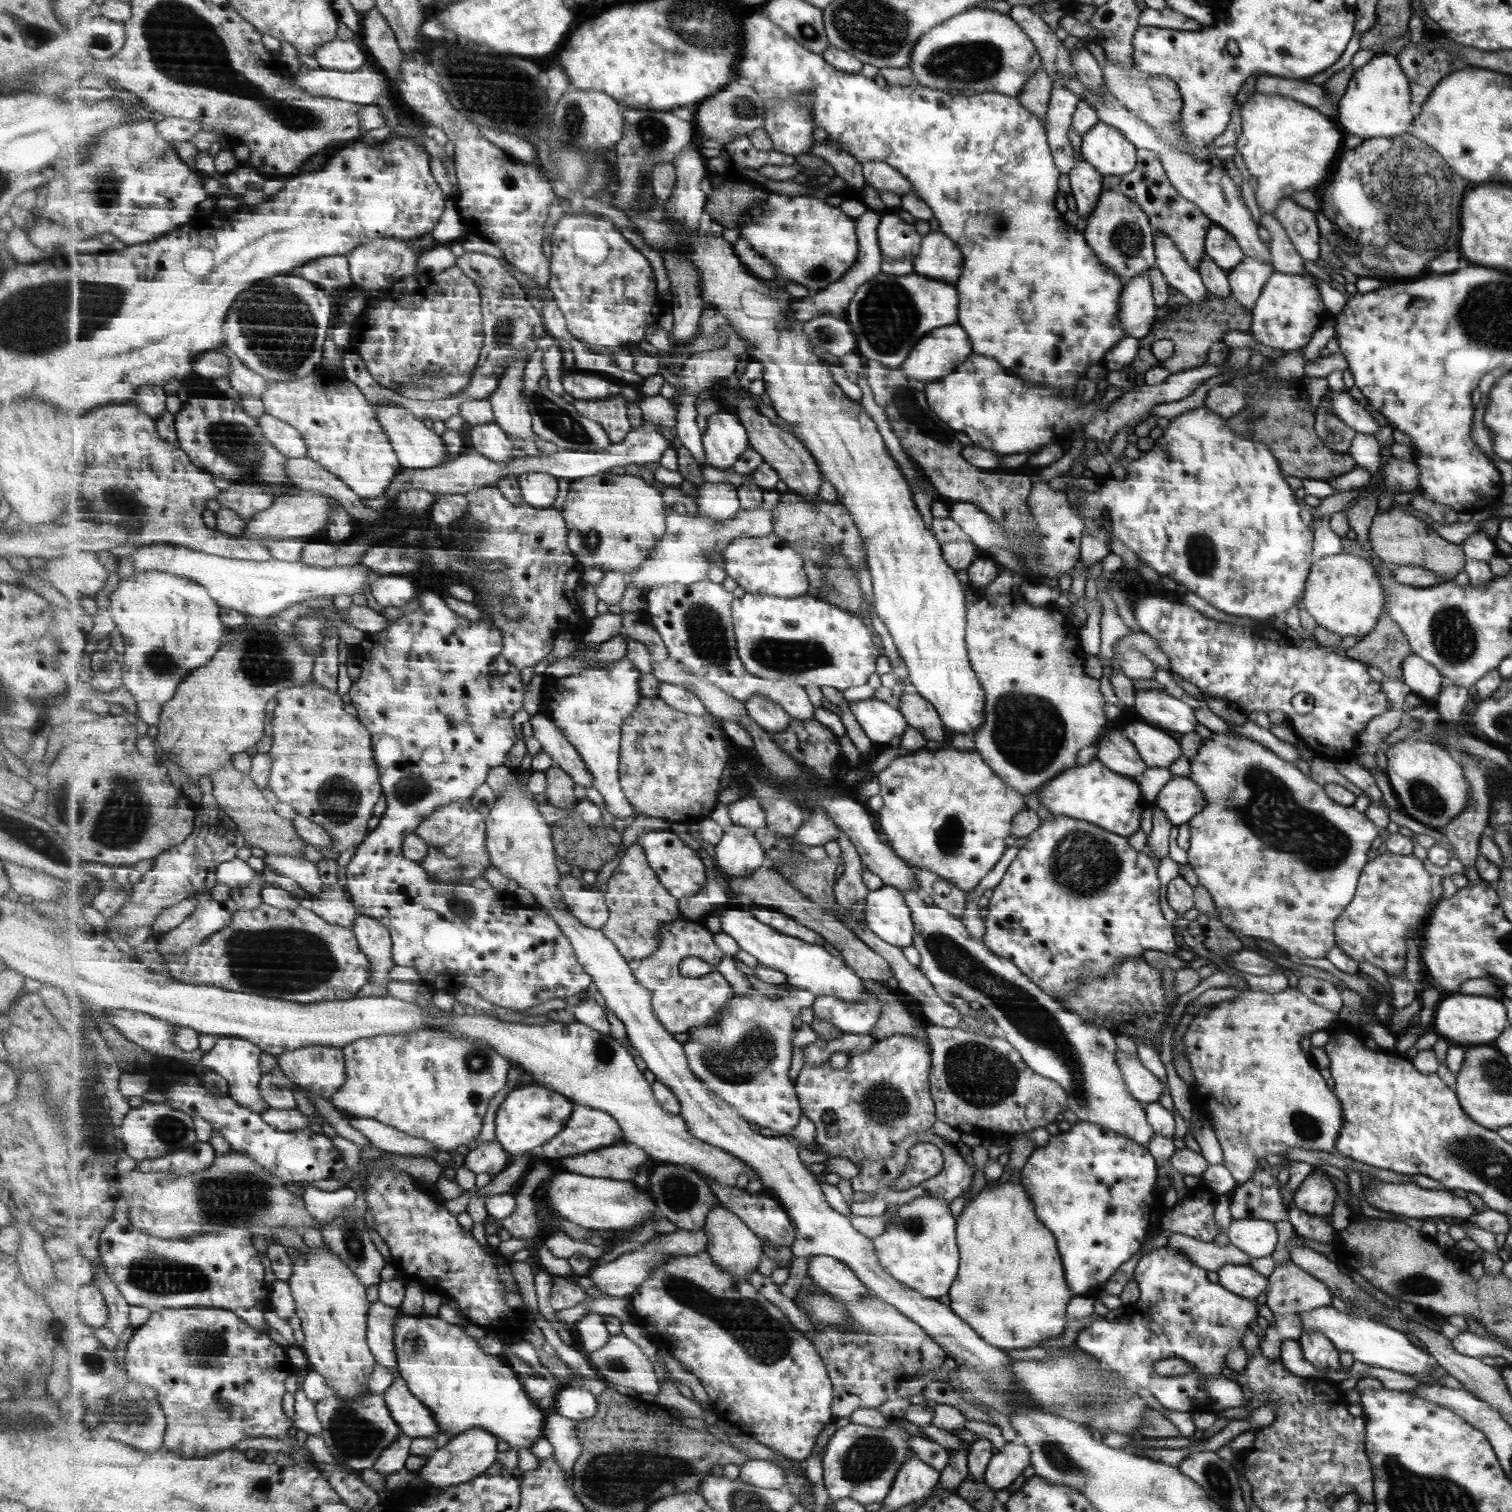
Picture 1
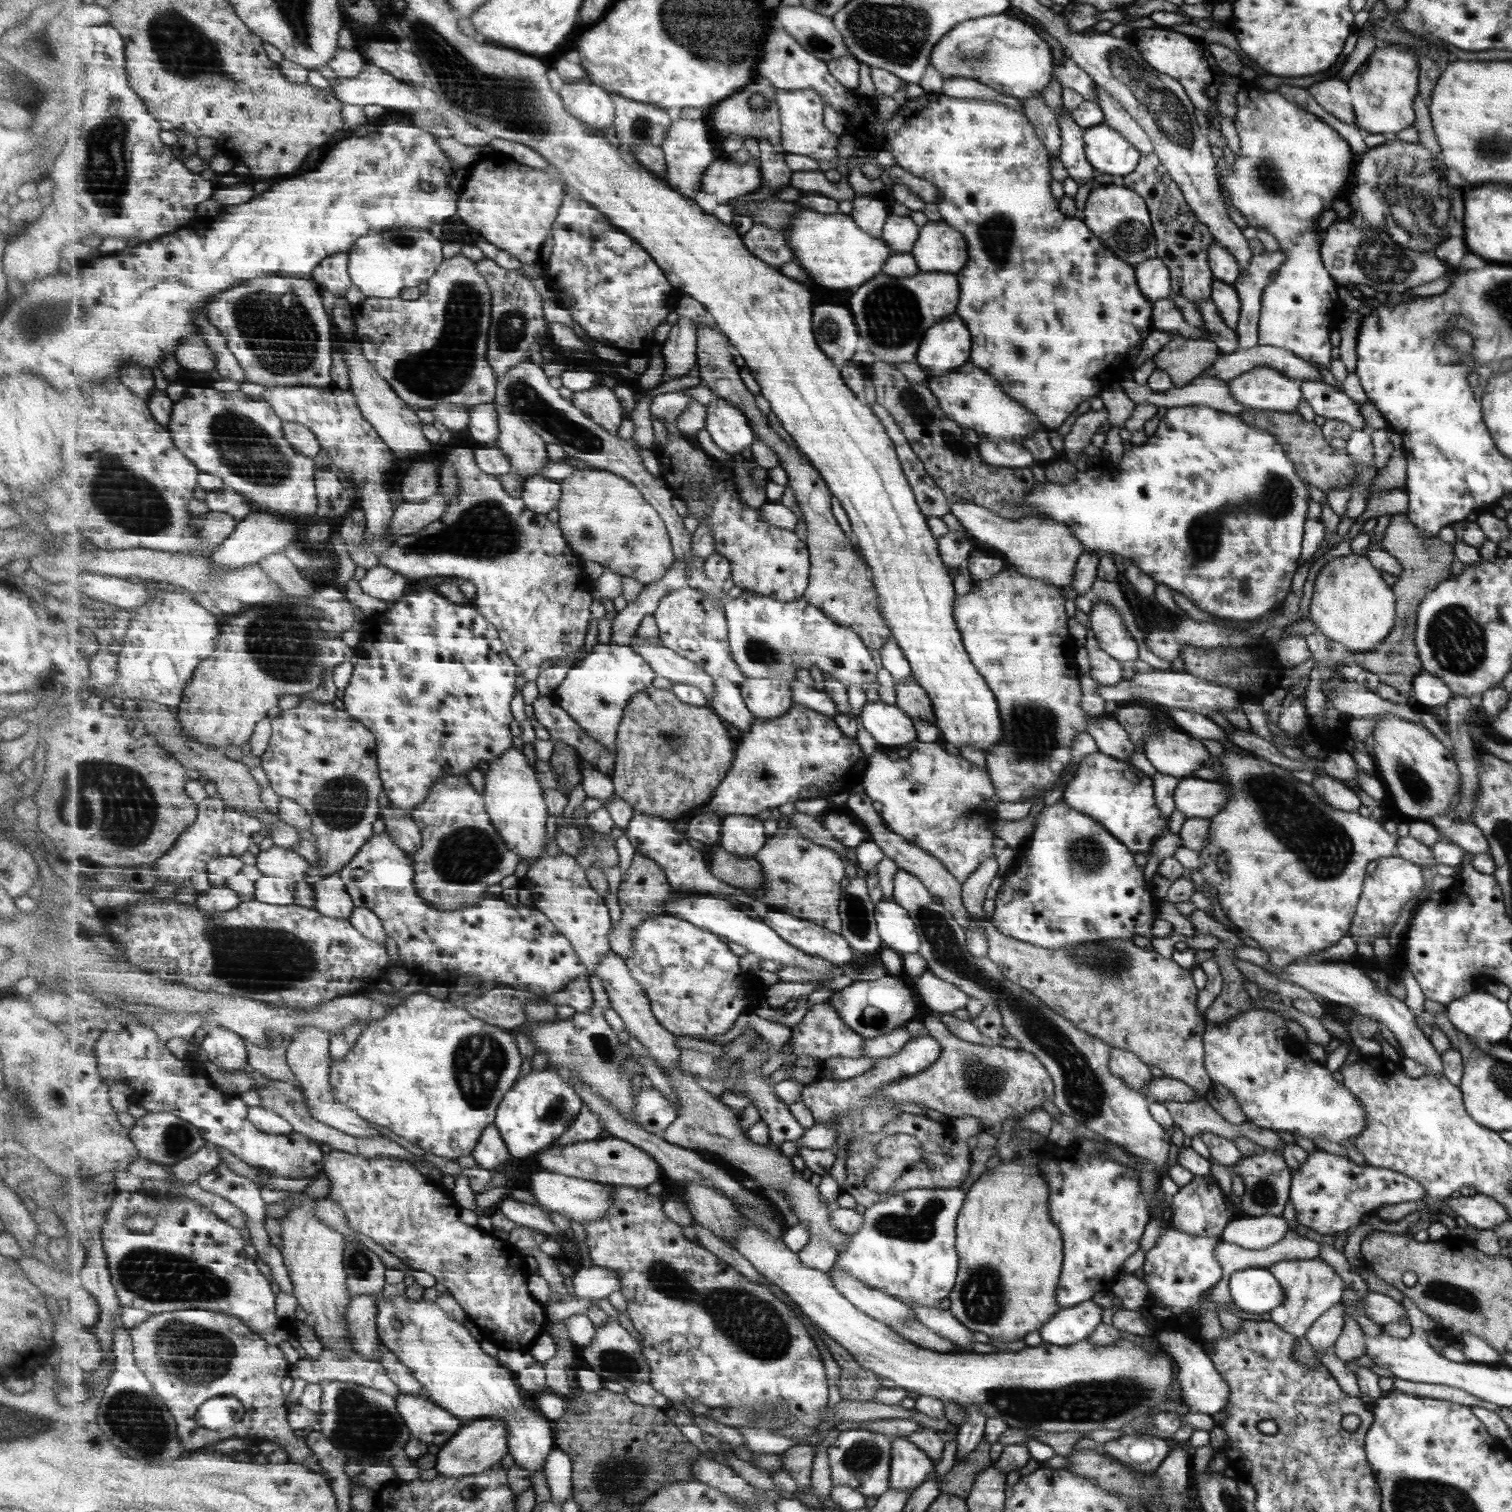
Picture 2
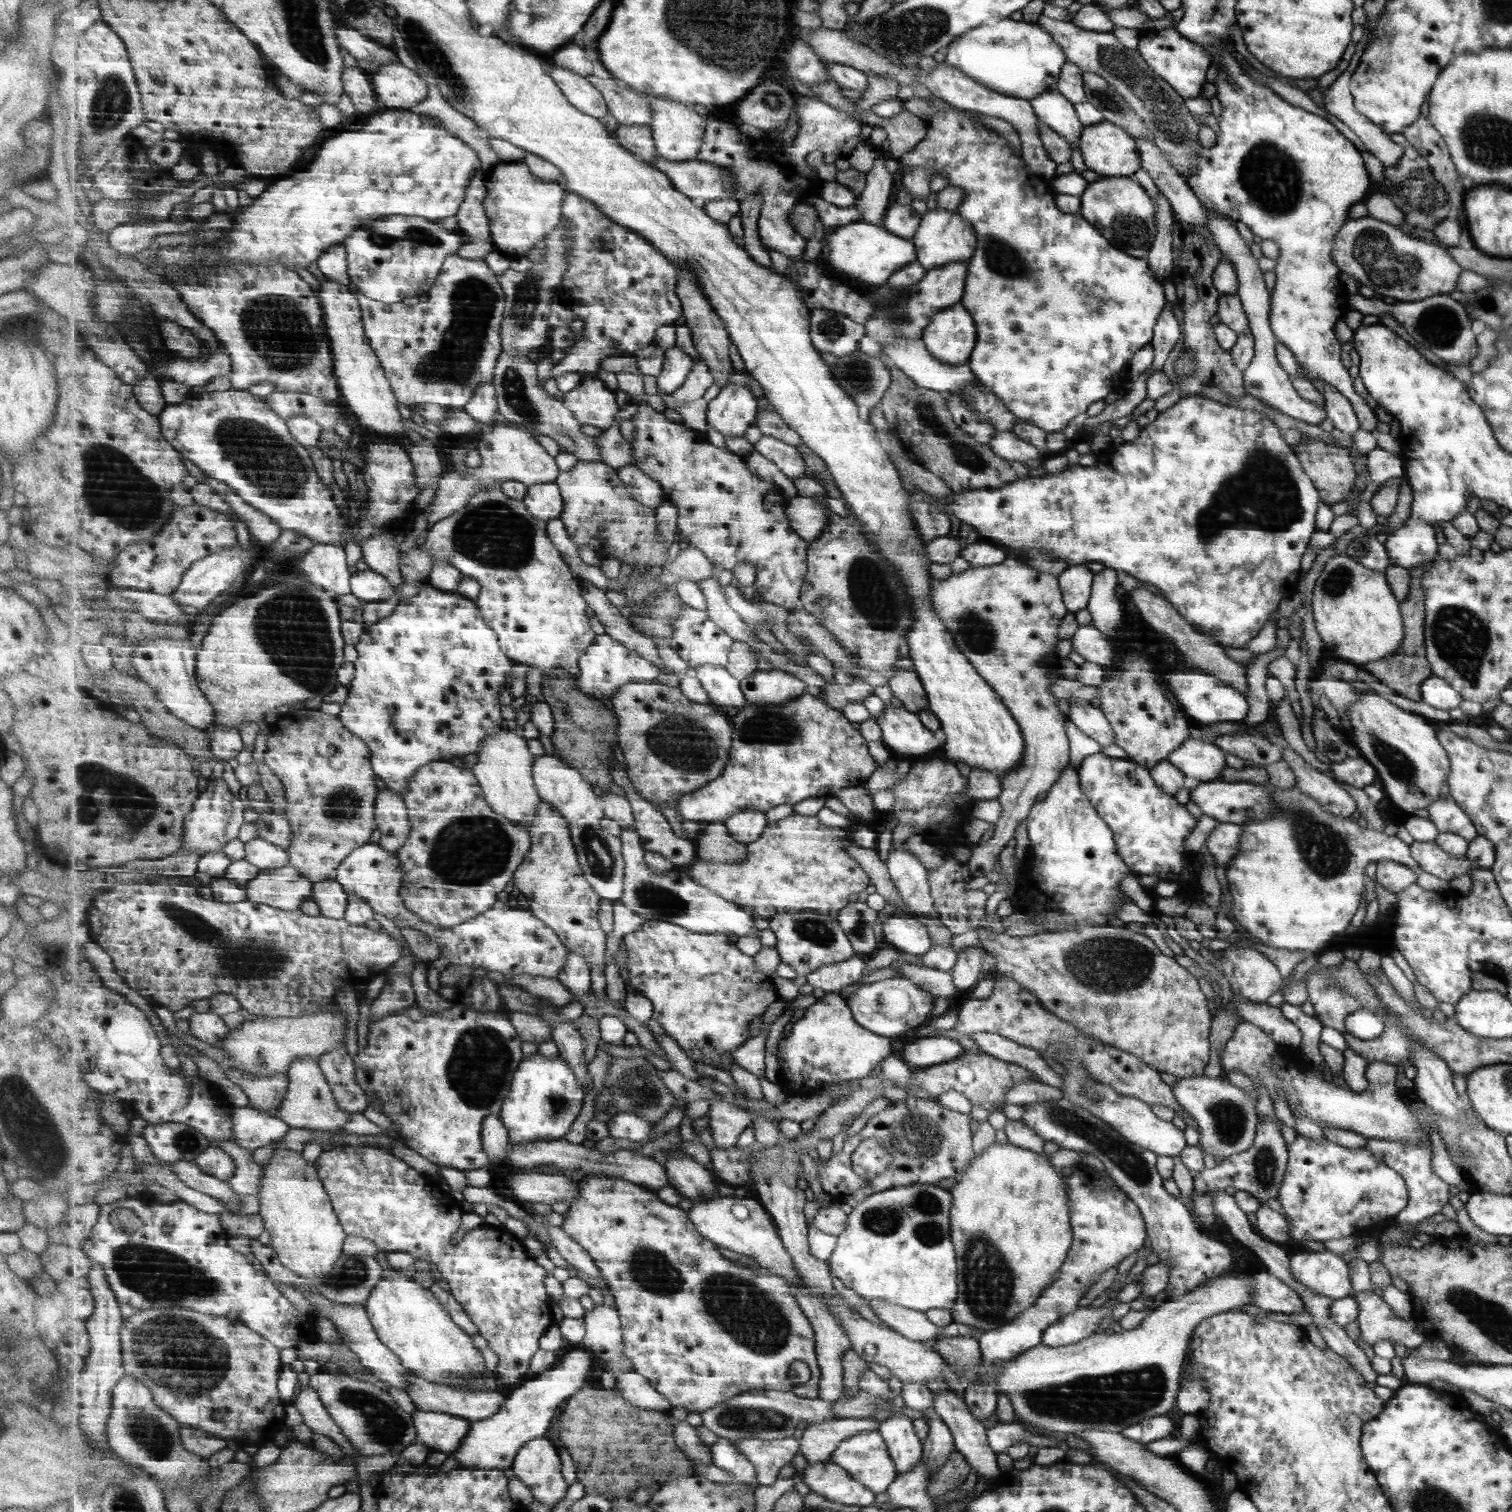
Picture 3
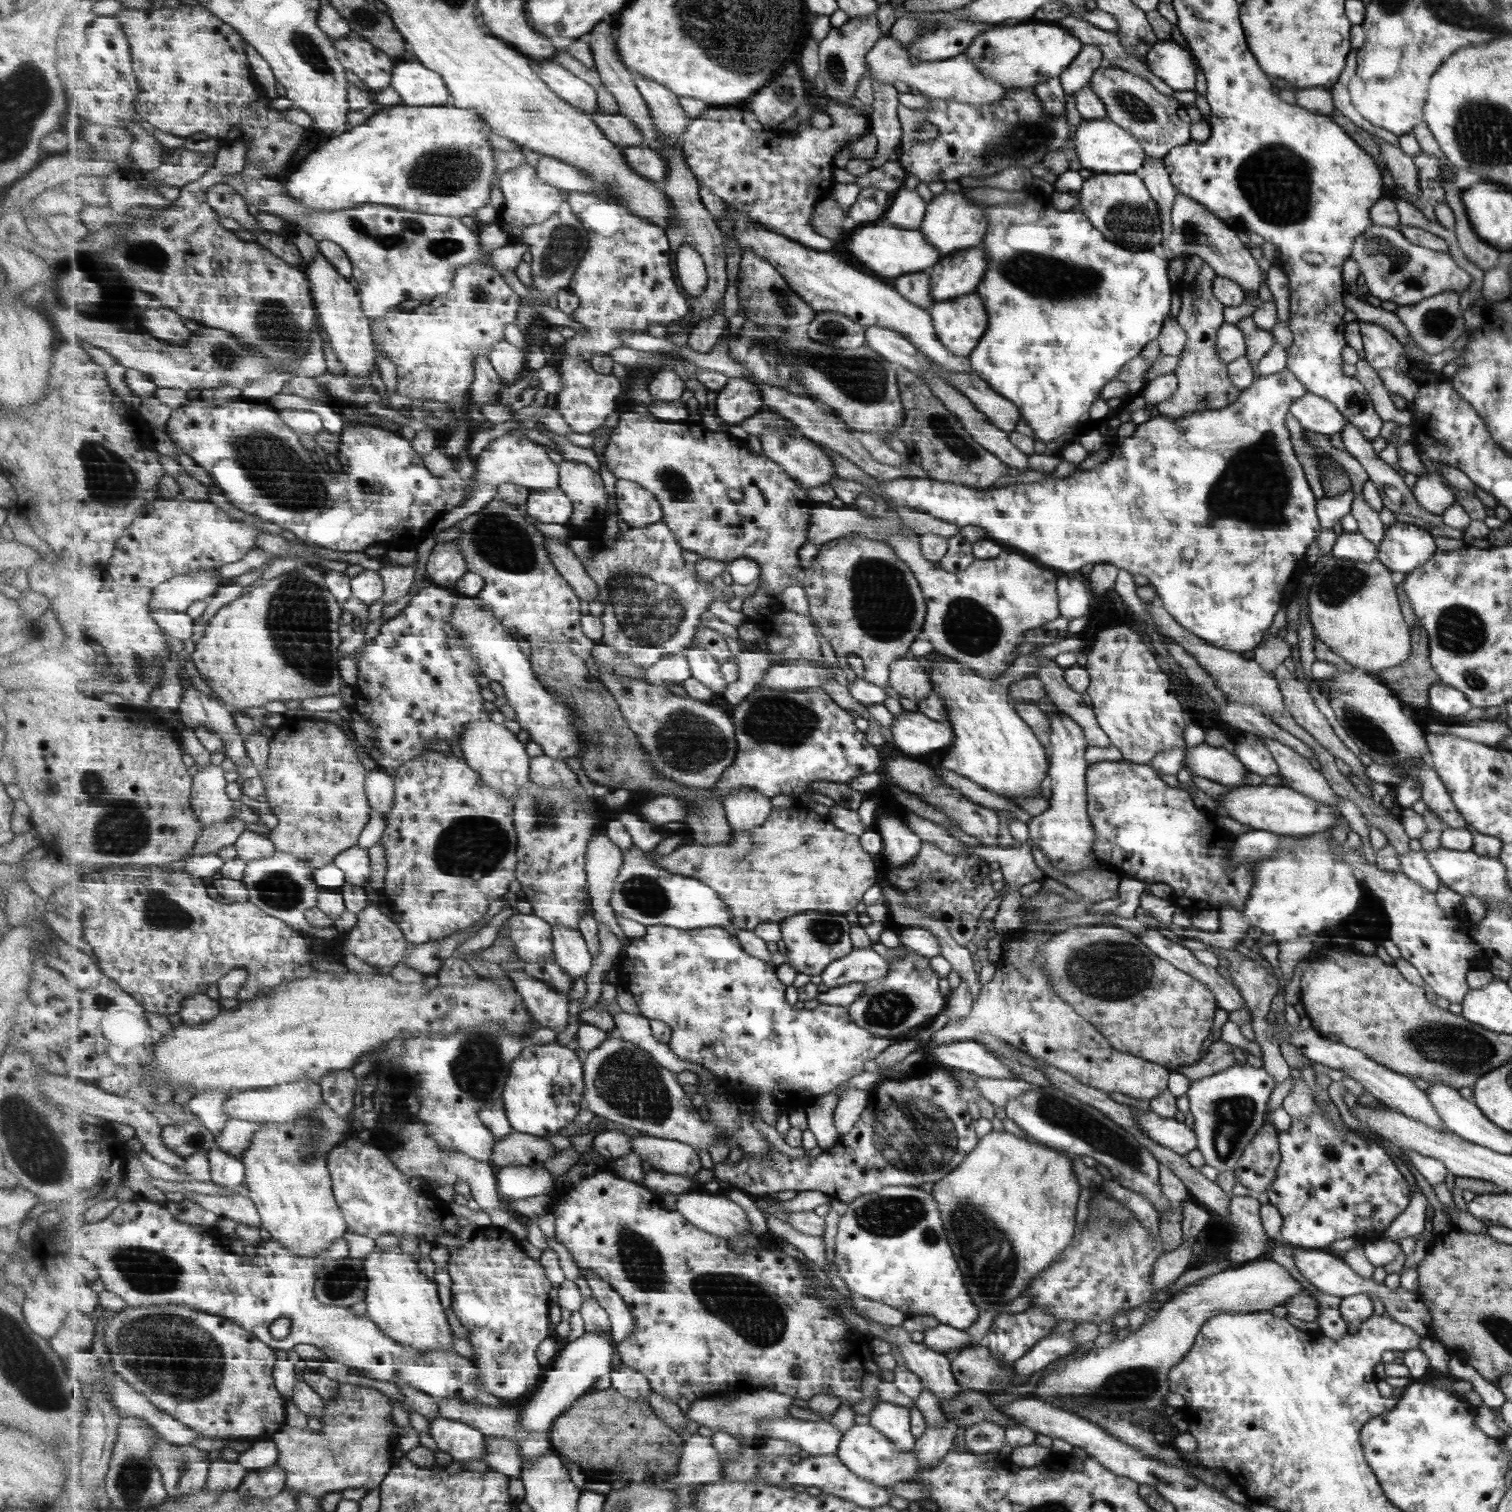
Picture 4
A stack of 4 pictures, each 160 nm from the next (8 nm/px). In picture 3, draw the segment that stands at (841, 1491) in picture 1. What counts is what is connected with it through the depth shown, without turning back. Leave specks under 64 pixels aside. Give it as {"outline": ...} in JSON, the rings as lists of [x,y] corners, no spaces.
{"outline":[[[877,1430],[852,1436],[838,1447],[831,1461],[848,1470],[848,1474],[869,1487],[873,1494],[885,1492],[898,1475],[887,1444]]]}

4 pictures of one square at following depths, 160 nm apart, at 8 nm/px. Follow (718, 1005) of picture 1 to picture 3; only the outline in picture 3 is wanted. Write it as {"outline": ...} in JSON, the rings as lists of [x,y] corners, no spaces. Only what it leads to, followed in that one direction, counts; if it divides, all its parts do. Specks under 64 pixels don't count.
{"outline":[[[645,920],[641,928],[624,936],[624,944],[628,950],[628,972],[630,973],[632,988],[650,1000],[653,1004],[652,1018],[658,1022],[667,1034],[677,1039],[680,1047],[683,1048],[689,1055],[689,1058],[692,1058],[695,1062],[703,1062],[710,1066],[715,1066],[719,1063],[736,1063],[734,1062],[732,1052],[749,1040],[748,1034],[750,1033],[752,1020],[765,1014],[767,1006],[771,1006],[773,1002],[780,998],[779,994],[777,994],[776,987],[773,985],[773,982],[771,982],[770,976],[761,974],[759,969],[757,969],[753,956],[743,954],[743,952],[737,948],[736,943],[731,943],[727,940],[727,935],[725,934],[699,934],[673,922],[665,922],[665,920]]]}

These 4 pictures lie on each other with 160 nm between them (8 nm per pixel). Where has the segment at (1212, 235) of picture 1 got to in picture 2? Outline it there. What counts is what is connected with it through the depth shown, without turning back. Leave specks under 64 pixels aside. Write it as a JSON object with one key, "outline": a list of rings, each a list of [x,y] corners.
{"outline":[[[1212,240],[1206,253],[1213,278],[1232,286],[1241,271],[1236,258],[1219,241]]]}

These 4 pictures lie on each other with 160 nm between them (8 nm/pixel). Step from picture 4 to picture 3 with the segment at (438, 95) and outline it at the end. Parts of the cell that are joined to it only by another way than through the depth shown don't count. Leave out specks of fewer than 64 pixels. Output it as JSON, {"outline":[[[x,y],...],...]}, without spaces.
{"outline":[[[399,62],[381,65],[371,79],[376,97],[385,108],[410,110],[429,94],[425,77]]]}

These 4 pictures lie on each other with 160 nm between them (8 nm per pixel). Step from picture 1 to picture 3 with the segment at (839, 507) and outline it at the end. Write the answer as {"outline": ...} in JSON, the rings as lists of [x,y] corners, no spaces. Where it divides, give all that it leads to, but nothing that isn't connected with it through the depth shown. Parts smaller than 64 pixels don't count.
{"outline":[[[644,395],[643,400],[636,402],[638,408],[635,415],[628,415],[631,417],[631,422],[635,424],[635,441],[633,441],[631,445],[634,446],[634,457],[636,458],[636,462],[631,465],[637,465],[639,468],[642,468],[642,471],[645,471],[645,474],[648,474],[653,480],[657,481],[660,486],[663,487],[663,492],[665,492],[669,502],[673,502],[673,504],[677,506],[677,510],[679,510],[680,514],[678,520],[679,536],[686,538],[689,544],[703,550],[712,564],[719,566],[721,569],[730,570],[733,574],[740,564],[743,564],[744,562],[752,564],[755,567],[756,572],[756,579],[752,592],[758,595],[764,602],[782,606],[789,611],[799,606],[801,603],[802,588],[808,577],[808,548],[810,544],[804,538],[801,538],[801,535],[797,534],[796,530],[792,529],[792,523],[789,522],[787,515],[789,500],[783,495],[781,488],[772,482],[761,480],[758,476],[755,476],[747,466],[745,457],[735,454],[727,447],[720,448],[713,446],[713,444],[709,443],[706,434],[701,431],[695,431],[684,425],[670,422],[669,419],[665,417],[664,413],[653,410],[653,408],[646,402],[646,399],[647,395]]]}

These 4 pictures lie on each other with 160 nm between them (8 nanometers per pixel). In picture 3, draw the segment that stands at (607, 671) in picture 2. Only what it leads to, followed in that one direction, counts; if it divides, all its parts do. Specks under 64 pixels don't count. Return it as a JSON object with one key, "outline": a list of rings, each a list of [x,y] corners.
{"outline":[[[606,632],[598,636],[594,644],[580,658],[580,673],[575,675],[576,686],[585,694],[591,694],[598,700],[610,703],[618,690],[630,682],[653,681],[661,676],[662,670],[643,658],[638,652],[627,649],[621,642],[609,637]]]}

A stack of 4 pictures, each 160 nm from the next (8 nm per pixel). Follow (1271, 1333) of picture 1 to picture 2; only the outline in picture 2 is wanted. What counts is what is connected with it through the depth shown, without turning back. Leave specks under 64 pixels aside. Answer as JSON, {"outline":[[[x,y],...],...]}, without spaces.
{"outline":[[[1318,1256],[1311,1260],[1282,1260],[1266,1268],[1283,1289],[1284,1302],[1269,1311],[1271,1323],[1293,1337],[1304,1337],[1309,1326],[1323,1312],[1340,1302],[1345,1283]]]}

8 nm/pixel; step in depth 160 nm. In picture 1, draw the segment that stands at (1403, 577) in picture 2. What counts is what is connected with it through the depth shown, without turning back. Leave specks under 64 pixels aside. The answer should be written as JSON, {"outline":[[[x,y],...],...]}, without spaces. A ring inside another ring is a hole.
{"outline":[[[1392,505],[1388,510],[1380,514],[1377,513],[1373,517],[1368,528],[1368,543],[1374,556],[1390,566],[1420,566],[1439,575],[1442,582],[1452,582],[1456,574],[1464,570],[1464,564],[1467,559],[1464,557],[1463,548],[1458,544],[1439,538],[1434,530],[1431,530],[1421,519],[1409,515],[1403,510],[1403,507],[1403,505]],[[1383,612],[1375,628],[1364,636],[1359,644],[1343,651],[1346,657],[1364,662],[1367,666],[1379,668],[1385,677],[1402,678],[1402,664],[1410,647],[1405,634]]]}

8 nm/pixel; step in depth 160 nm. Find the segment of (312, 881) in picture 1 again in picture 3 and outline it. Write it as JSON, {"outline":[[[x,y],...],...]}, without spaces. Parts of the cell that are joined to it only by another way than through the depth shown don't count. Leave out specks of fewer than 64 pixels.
{"outline":[[[259,837],[244,844],[244,851],[245,860],[257,866],[260,871],[281,869],[291,863],[287,850]]]}

